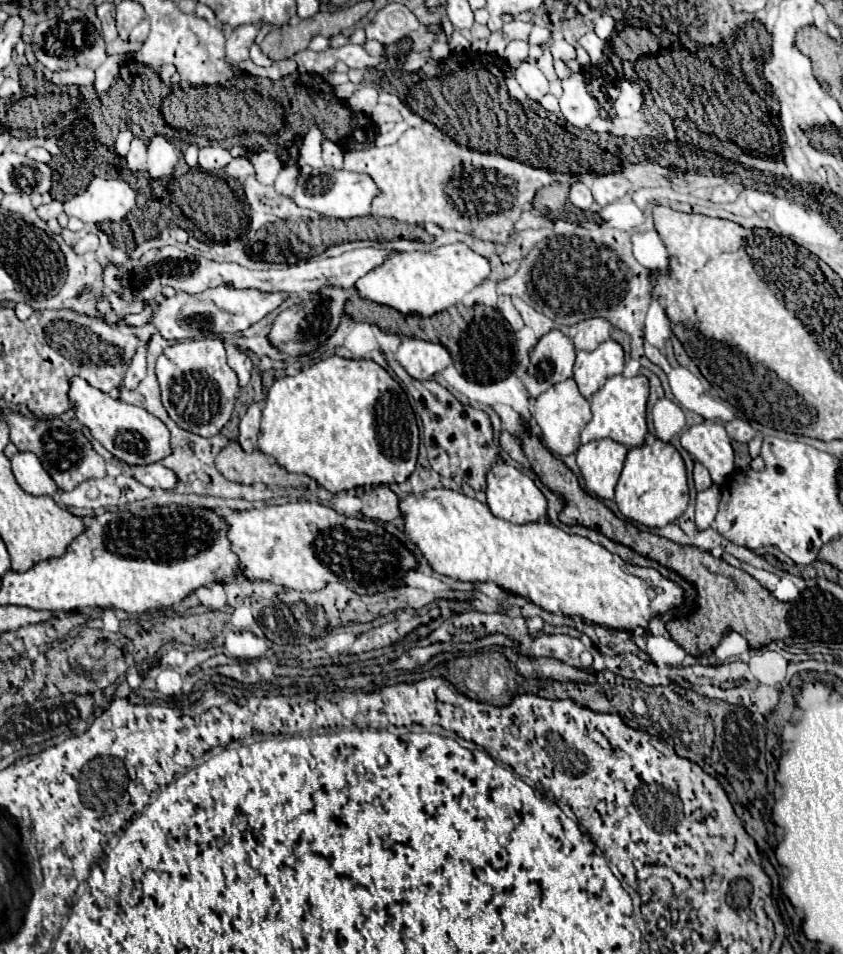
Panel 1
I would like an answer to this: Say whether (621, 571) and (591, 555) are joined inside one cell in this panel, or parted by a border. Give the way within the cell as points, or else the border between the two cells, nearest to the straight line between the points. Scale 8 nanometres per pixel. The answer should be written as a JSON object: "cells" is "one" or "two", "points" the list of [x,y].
{"cells":"one","points":[[605,564]]}

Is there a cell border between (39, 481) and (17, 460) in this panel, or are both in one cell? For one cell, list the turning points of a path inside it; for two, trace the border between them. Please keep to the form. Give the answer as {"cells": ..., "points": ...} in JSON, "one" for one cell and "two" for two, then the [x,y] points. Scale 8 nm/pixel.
{"cells":"one","points":[[29,472]]}

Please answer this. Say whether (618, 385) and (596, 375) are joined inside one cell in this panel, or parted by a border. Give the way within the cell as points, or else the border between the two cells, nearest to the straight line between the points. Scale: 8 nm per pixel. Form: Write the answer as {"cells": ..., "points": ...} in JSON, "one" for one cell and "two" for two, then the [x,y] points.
{"cells":"two","points":[[589,400],[598,391],[600,391],[602,387],[604,387],[606,381],[610,379],[610,377],[622,374]]}

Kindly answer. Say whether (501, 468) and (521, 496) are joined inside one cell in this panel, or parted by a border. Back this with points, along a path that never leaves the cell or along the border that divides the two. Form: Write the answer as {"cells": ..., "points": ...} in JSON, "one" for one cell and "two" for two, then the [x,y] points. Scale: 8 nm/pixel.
{"cells":"one","points":[[517,481],[520,496]]}

